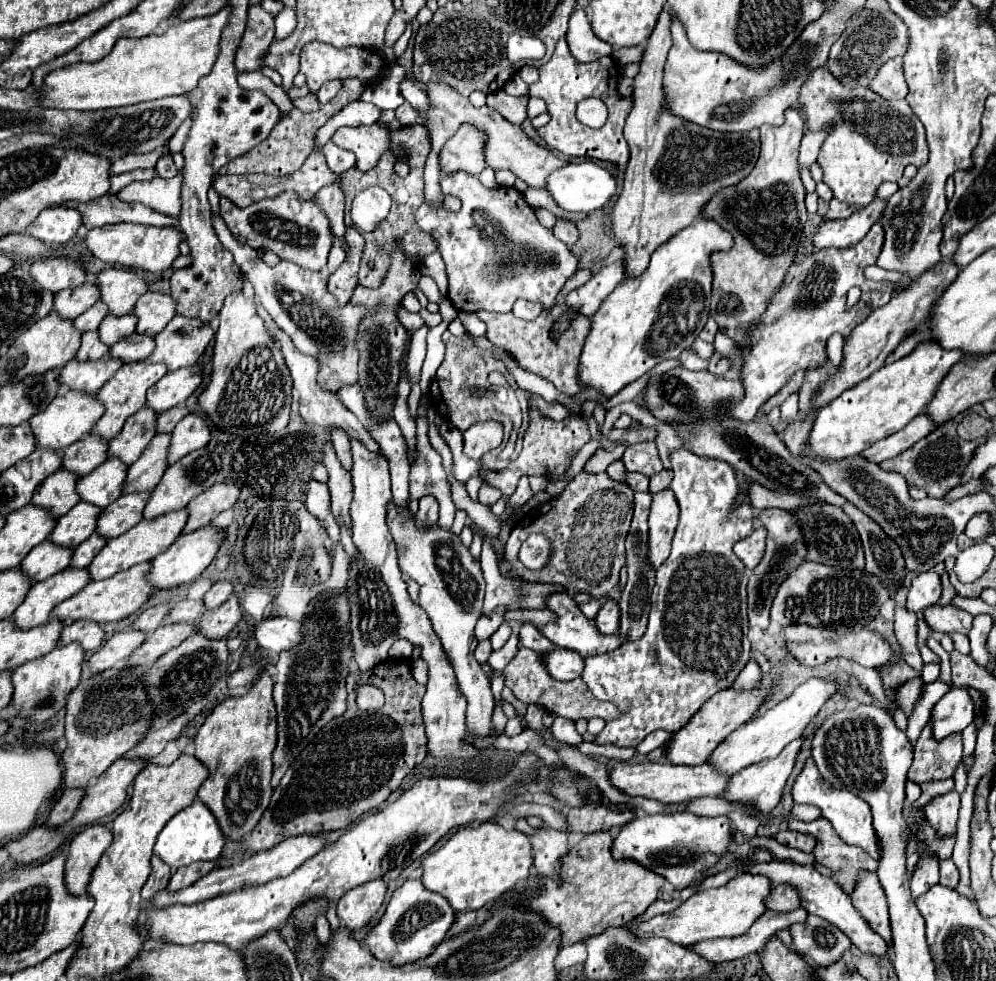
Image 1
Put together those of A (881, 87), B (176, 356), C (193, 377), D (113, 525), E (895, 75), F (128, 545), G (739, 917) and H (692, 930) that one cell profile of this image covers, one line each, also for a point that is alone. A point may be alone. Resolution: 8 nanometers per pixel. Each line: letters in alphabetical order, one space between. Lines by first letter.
A E
B
C
D
F
G H

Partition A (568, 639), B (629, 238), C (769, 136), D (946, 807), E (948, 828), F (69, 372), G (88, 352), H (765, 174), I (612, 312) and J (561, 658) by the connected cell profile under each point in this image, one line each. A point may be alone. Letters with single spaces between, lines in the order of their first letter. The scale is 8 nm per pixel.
A
B
C H
D E
F
G
I
J

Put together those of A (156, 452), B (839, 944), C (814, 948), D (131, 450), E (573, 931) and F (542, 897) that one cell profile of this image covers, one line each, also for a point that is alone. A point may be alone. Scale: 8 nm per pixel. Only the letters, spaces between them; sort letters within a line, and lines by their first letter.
A
B C
D
E F

